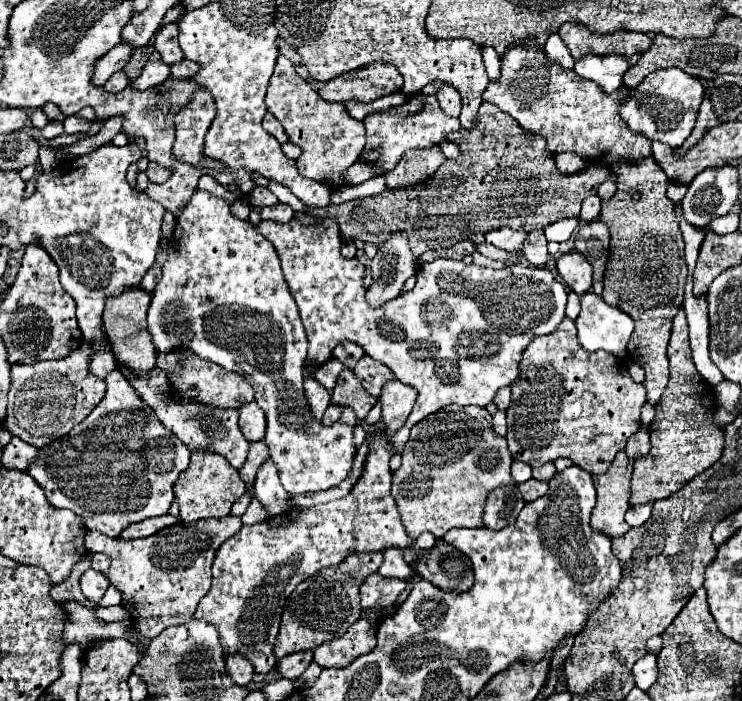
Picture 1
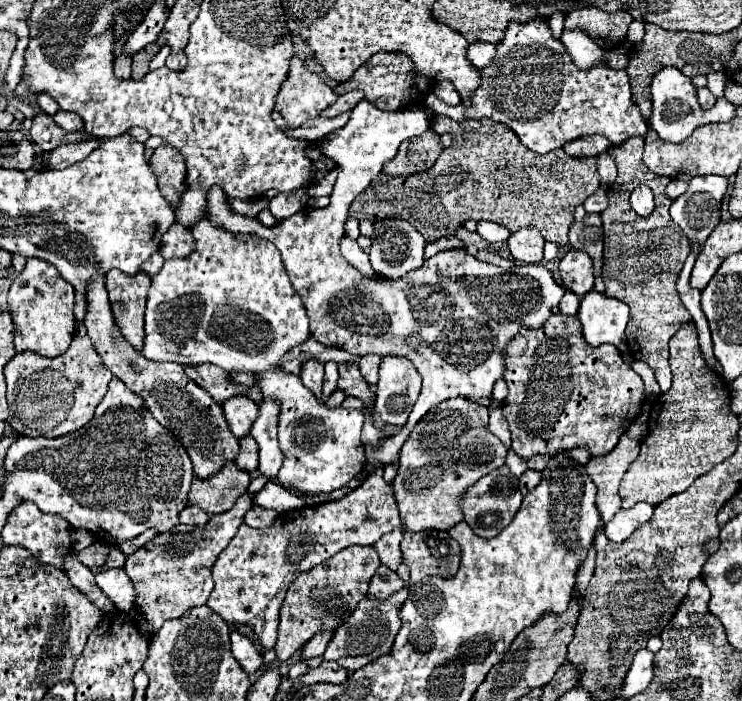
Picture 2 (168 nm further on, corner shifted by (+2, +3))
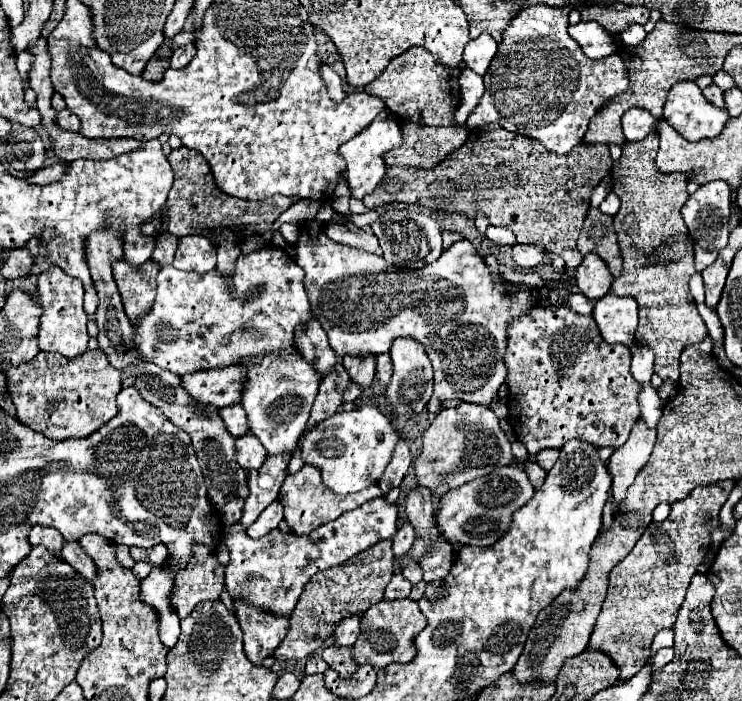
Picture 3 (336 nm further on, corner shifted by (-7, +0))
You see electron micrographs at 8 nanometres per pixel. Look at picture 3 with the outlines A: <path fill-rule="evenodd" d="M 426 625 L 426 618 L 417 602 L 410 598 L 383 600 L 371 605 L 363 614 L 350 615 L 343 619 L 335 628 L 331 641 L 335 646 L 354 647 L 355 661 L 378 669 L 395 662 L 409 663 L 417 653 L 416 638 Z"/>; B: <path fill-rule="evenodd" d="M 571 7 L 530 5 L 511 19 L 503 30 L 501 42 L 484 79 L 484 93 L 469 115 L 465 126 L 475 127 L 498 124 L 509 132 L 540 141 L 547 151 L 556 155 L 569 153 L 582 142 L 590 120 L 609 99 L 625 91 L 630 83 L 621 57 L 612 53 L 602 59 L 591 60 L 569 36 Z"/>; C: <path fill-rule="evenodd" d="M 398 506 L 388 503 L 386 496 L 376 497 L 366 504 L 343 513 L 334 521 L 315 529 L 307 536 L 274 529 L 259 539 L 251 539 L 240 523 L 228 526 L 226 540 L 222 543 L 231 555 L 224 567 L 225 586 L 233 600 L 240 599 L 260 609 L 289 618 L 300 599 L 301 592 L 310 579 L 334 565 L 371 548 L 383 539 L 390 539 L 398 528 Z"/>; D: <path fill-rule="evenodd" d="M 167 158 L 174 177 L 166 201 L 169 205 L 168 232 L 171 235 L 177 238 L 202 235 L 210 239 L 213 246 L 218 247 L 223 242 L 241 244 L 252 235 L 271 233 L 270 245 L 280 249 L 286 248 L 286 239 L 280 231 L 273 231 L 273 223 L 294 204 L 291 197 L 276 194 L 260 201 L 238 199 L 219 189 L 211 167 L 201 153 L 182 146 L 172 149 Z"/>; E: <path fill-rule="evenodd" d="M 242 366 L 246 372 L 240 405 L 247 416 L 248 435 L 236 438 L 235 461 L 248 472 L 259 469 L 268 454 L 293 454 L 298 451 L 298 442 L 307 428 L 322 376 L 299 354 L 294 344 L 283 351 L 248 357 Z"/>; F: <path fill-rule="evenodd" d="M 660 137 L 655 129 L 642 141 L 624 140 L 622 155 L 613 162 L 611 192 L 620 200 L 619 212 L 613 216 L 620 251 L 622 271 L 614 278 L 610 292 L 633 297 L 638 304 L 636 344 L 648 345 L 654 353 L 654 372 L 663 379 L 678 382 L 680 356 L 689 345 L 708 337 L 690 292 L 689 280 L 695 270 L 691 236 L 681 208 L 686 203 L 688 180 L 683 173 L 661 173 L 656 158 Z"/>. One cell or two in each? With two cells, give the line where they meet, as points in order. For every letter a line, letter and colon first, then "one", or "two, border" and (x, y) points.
A: two, border (362, 614), (360, 619), (360, 627), (362, 629), (352, 646)
B: one
C: one
D: one
E: two, border (248, 434), (251, 433), (260, 442), (267, 454)
F: one

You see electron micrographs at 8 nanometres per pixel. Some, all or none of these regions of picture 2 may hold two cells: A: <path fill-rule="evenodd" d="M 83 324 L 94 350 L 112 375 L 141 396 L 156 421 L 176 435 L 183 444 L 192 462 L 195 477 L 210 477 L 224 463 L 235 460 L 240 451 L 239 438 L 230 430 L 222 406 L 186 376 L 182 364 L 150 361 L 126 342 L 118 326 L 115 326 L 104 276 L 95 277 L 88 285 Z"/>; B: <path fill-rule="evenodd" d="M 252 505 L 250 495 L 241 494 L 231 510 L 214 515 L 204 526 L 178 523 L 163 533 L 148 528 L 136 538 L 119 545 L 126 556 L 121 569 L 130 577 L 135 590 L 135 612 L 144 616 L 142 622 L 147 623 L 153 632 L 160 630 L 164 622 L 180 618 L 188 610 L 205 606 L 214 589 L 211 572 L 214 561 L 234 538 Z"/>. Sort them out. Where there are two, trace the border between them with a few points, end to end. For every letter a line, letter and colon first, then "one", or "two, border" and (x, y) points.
A: one
B: two, border (156, 532), (153, 537), (126, 556)

